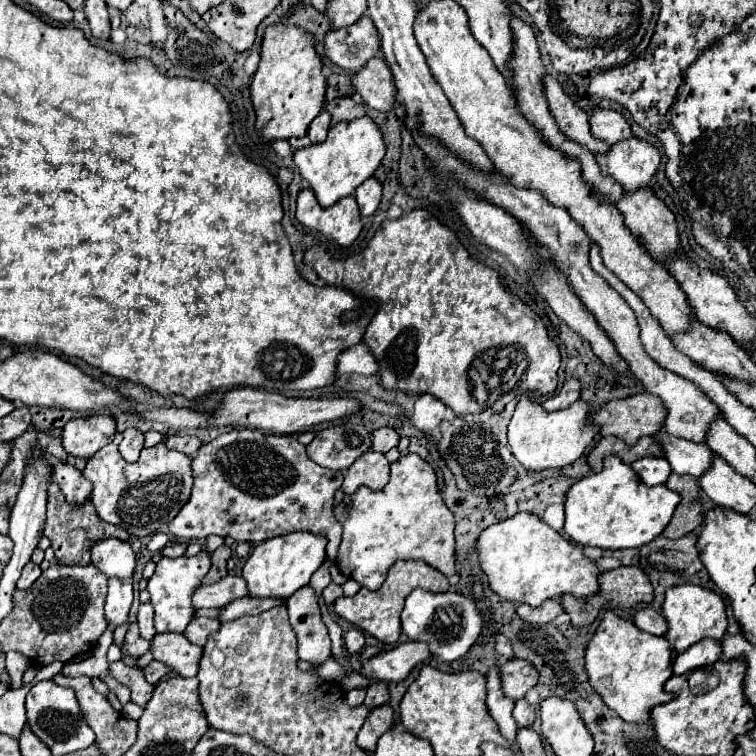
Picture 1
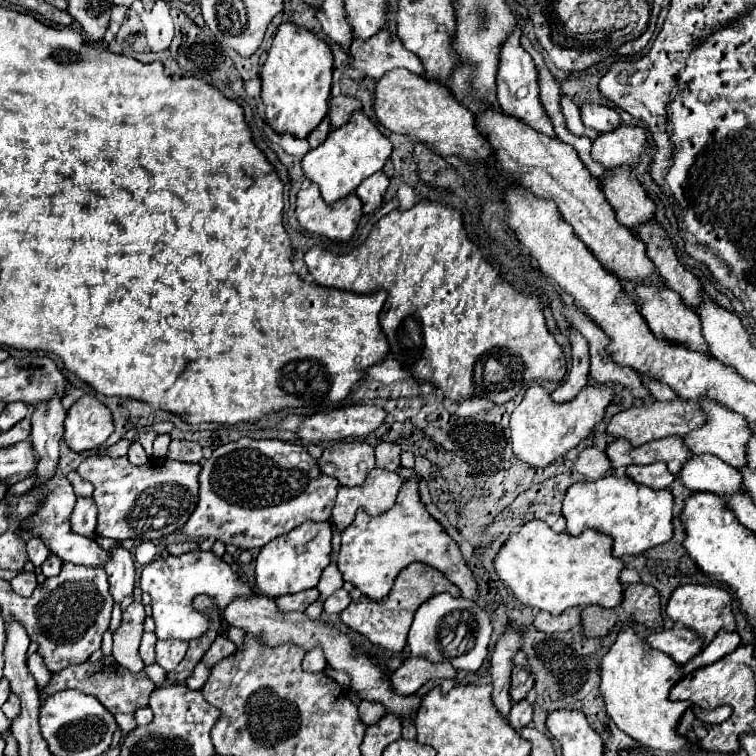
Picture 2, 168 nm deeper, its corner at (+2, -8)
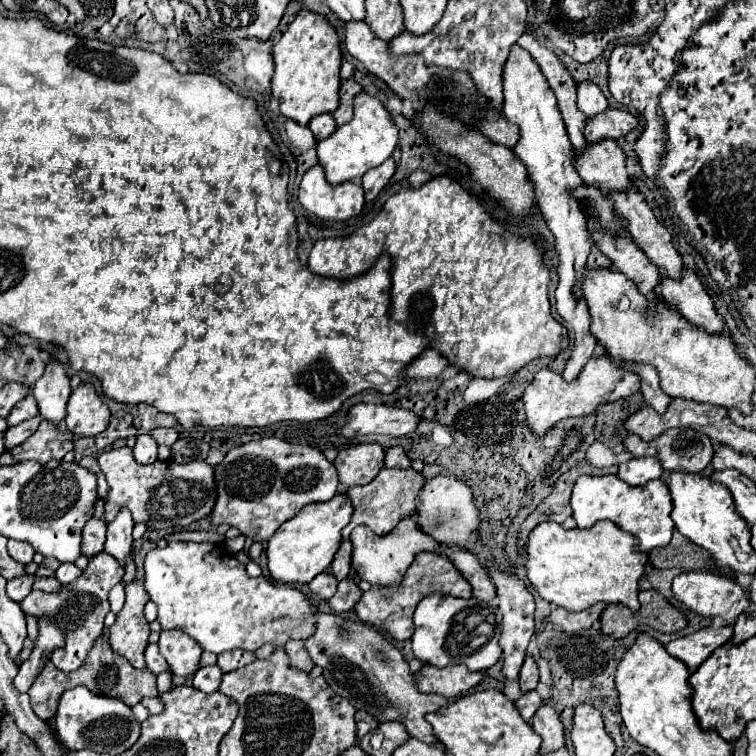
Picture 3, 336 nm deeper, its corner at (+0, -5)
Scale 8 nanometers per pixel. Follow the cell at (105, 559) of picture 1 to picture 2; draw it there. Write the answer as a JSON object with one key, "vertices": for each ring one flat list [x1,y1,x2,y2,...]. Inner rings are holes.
{"vertices":[[55,474,53,478,49,478,47,482,33,486,31,490,27,490,25,494,19,496,3,496,3,502,7,502,7,518,15,528,25,528,25,532,29,532,29,538,39,538,53,556,57,556,63,562,71,562,71,564,83,564,83,566,93,566,93,568,103,568,105,560,109,560,109,552,99,548,95,540,79,536,71,530,71,522,69,516,75,508,77,496,73,492,71,482,65,476]]}

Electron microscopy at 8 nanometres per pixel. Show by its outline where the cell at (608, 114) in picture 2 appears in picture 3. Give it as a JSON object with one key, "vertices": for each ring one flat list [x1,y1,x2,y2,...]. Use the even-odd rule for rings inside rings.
{"vertices":[[583,81,577,85,577,105,585,113,585,117,593,117,593,115,605,113,609,109,605,95,591,81]]}

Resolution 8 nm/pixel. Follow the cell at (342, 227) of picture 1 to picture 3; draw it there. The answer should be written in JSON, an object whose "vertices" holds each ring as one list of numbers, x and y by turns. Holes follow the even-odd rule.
{"vertices":[[311,167,299,187,299,203,319,219,347,221,363,209,363,187,357,181,343,185,327,185,323,169]]}

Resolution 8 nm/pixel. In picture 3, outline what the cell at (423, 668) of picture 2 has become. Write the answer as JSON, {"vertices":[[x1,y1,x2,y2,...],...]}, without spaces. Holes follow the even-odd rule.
{"vertices":[[423,665,421,671,415,673,415,681,421,693,439,693,447,699,455,699,461,693,469,691,483,679,483,673,469,671,465,665,449,665,449,667,433,667]]}

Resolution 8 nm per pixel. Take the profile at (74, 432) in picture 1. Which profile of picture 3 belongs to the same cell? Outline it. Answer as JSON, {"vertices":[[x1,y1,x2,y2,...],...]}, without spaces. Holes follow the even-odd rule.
{"vertices":[[81,383,69,397,65,423,75,437,95,437,109,425,111,411,91,383]]}

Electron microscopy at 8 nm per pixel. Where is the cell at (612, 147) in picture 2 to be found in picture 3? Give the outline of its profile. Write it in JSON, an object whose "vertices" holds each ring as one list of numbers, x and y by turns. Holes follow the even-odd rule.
{"vertices":[[607,109,597,117,589,117,583,133,589,143,599,143,603,139,617,141,627,137,637,125,639,125,639,119,635,115,621,109]]}

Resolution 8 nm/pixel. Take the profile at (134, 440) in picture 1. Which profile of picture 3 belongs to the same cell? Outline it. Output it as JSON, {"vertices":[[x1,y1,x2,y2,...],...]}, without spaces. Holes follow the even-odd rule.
{"vertices":[[139,435,137,445,133,447,133,455,137,463,153,463,157,459,157,443,149,435]]}

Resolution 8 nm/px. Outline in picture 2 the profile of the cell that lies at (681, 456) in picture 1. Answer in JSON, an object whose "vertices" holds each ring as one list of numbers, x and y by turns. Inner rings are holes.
{"vertices":[[711,454,693,456,681,470,679,480,693,492,713,492,713,494,745,492,743,474]]}

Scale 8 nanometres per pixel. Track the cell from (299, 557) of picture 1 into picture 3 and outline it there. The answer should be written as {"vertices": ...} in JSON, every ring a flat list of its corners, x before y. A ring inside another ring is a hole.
{"vertices":[[337,493,335,499,327,503,311,503,297,517,285,521,267,543,267,565,273,581,283,585,307,585,313,577,323,573,341,543,341,529,349,523,353,513,351,501,343,493]]}

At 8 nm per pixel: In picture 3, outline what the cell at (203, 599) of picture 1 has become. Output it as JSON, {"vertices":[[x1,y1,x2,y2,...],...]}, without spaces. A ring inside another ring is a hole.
{"vertices":[[315,613,315,621,315,633,303,643,315,665,325,667,323,677,331,689,351,701,353,707,377,717,377,721,399,721,407,727,411,737,435,741,433,729,425,721,425,715,445,707,449,701,443,695,427,695,417,689,413,673,409,671,401,651,393,647,375,627,361,621,343,619,333,613]]}

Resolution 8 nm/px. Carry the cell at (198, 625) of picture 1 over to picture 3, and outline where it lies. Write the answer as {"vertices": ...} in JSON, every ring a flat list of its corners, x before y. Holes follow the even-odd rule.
{"vertices":[[233,649,233,651,221,653,221,655,217,657,217,665,221,667,223,673,229,673,229,671,233,671,233,669,237,669,237,667,243,667,243,665,247,665,247,663,251,663,251,661,255,661,255,655,243,651,243,649]]}

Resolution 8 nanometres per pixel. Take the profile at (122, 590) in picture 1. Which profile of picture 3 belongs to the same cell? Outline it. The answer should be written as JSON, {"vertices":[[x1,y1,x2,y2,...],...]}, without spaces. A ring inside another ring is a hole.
{"vertices":[[121,509,117,519,107,525,107,541,103,551,111,553,123,567,127,565,127,559,133,553,133,537,131,537,133,525,135,523,127,509]]}

